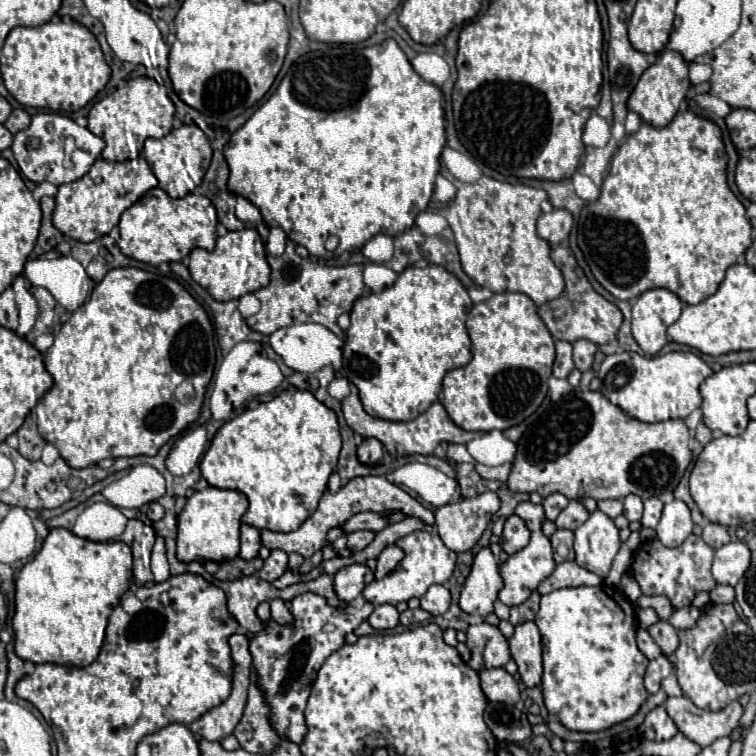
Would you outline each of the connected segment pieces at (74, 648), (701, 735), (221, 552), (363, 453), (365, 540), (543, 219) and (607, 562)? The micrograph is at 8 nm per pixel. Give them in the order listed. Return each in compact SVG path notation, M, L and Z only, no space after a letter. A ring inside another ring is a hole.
M54 529L48 533L42 549L28 561L16 577L16 613L12 619L14 651L20 659L32 663L54 663L66 667L90 665L104 641L108 615L120 597L128 591L132 581L132 551L126 543L94 543L80 539L68 529Z
M686 695L668 697L664 707L678 731L702 747L714 743L714 739L730 735L742 715L742 705L738 701L732 701L722 711L710 711L696 707Z
M206 487L188 497L186 507L178 515L176 557L184 563L190 561L226 561L234 559L240 551L240 517L248 507L246 495L218 487Z
M364 439L358 447L358 459L366 465L380 465L384 463L384 447L378 439Z
M354 531L346 539L348 539L348 547L352 551L362 551L366 545L372 543L374 537L376 537L376 533L372 533L372 531Z
M566 209L542 213L538 219L538 235L546 239L550 245L558 245L560 241L564 241L570 229L572 229L572 215Z
M596 509L594 513L590 513L588 521L574 533L576 533L574 539L576 563L580 563L584 569L604 579L622 545L614 521Z

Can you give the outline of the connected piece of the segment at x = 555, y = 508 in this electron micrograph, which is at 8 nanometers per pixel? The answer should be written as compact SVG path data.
M552 493L552 495L548 495L548 497L544 499L544 503L542 503L542 507L544 507L544 511L546 511L546 519L554 521L554 519L558 517L558 513L560 513L568 503L570 503L568 497L564 497L562 493Z

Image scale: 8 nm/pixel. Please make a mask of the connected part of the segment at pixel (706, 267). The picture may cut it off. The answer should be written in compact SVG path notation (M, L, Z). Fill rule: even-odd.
M690 109L680 111L666 127L642 123L636 133L628 135L614 155L600 197L584 205L578 223L578 245L598 283L616 299L634 299L648 289L666 287L684 303L694 305L716 293L726 269L752 243L750 219L728 187L726 167L728 155L720 127Z

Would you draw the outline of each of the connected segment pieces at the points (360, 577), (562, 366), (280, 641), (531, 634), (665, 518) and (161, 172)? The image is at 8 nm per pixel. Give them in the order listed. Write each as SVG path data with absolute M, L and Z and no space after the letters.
M352 563L334 575L334 589L342 601L350 603L370 581L374 581L374 573L364 563Z
M556 341L556 361L554 361L554 377L566 379L574 369L572 361L572 345L566 341Z
M306 593L296 595L288 601L290 613L294 617L292 623L280 625L274 619L268 619L256 635L250 639L250 655L252 667L256 669L256 685L264 695L264 701L270 709L270 725L280 739L290 739L292 743L302 743L306 737L306 719L304 709L310 697L310 689L314 683L314 675L318 667L334 653L338 647L346 643L346 635L354 631L362 621L370 617L374 611L372 603L364 603L362 607L348 605L344 609L330 607L322 595Z
M526 621L518 625L508 643L522 681L528 687L538 685L542 677L542 639L536 623Z
M674 499L664 505L662 519L656 527L656 535L662 541L662 545L678 547L686 541L688 535L692 535L692 527L694 523L692 523L688 505L680 499Z
M182 125L172 129L162 139L148 139L144 145L144 157L150 163L160 189L164 189L170 197L186 197L202 183L202 177L212 159L212 147L198 125Z

